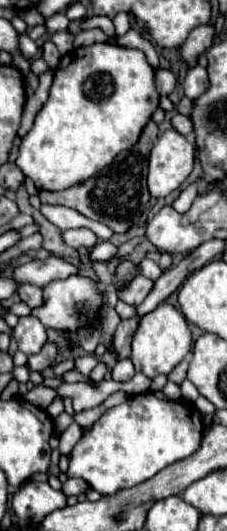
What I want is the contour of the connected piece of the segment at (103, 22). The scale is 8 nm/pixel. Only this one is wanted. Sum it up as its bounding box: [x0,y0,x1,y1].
[81,16,115,36]

